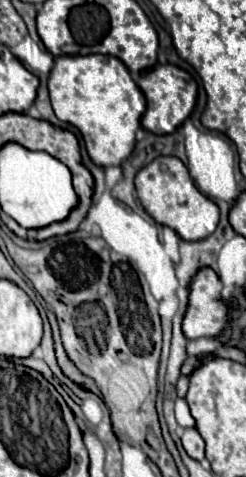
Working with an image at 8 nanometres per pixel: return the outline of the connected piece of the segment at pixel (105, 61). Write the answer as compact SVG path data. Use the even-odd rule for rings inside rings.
M56 56L48 78L50 102L56 118L76 126L86 150L98 166L118 166L134 150L134 134L146 110L146 98L134 84L128 68L116 56Z

